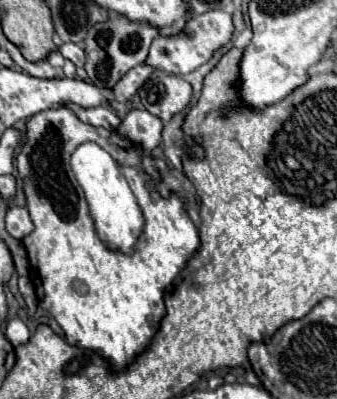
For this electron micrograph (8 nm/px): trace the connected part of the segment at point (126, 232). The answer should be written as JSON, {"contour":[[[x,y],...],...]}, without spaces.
{"contour":[[[85,142],[73,152],[71,166],[73,166],[79,186],[85,192],[87,204],[95,218],[95,230],[97,230],[99,238],[109,248],[131,252],[131,248],[143,228],[143,214],[137,206],[137,200],[129,188],[125,176],[119,172],[119,166],[115,164],[115,160],[95,142]]]}

